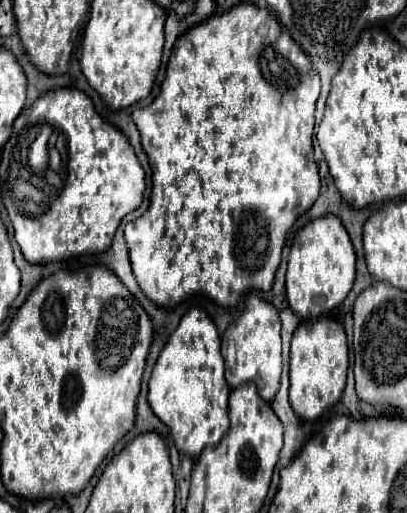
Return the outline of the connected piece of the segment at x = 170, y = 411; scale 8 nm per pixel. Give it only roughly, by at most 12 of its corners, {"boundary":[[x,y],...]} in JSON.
{"boundary":[[190,309],[164,345],[148,403],[178,453],[228,429],[214,321]]}

